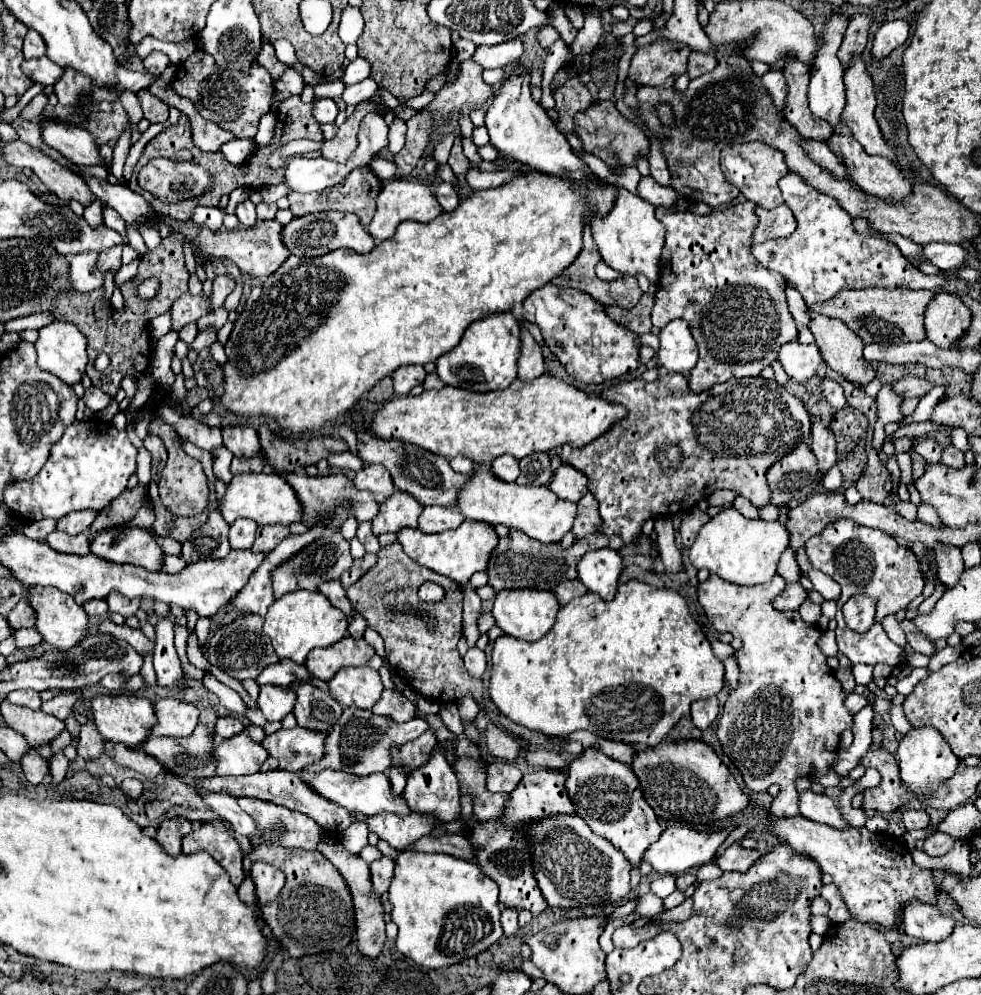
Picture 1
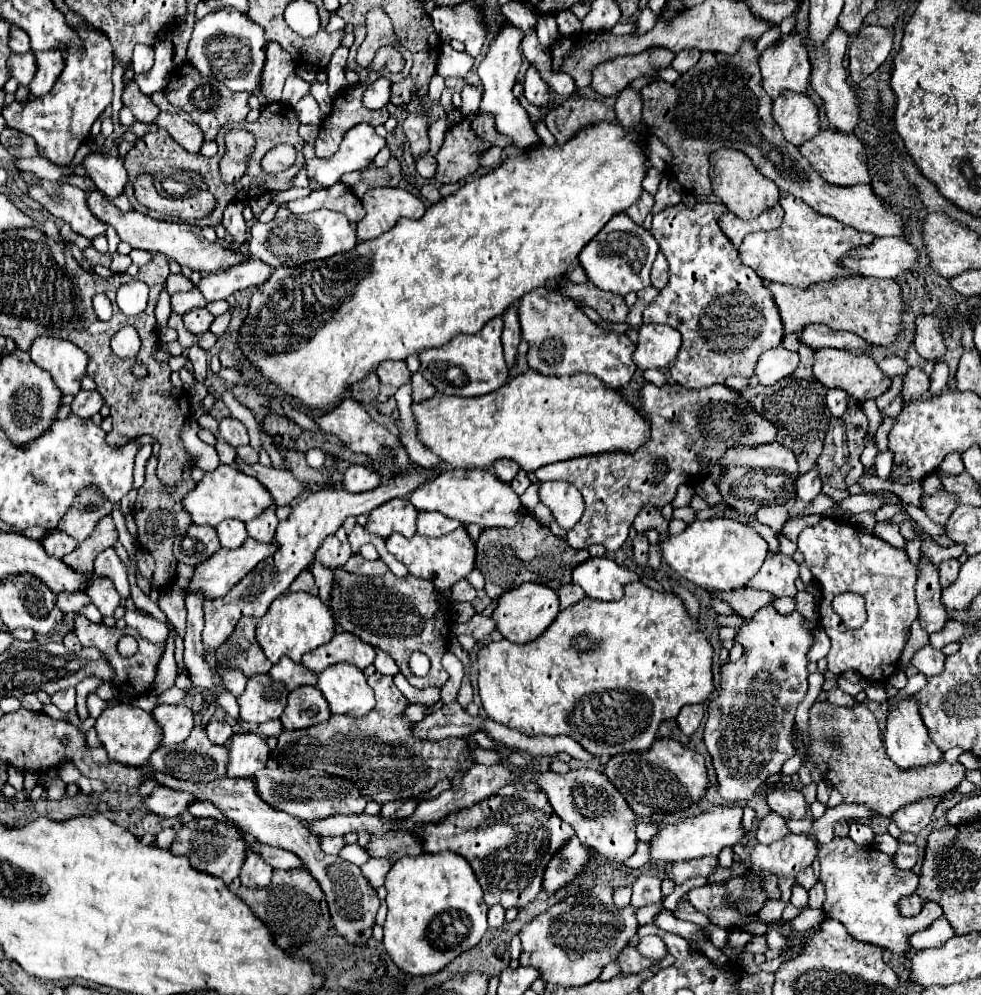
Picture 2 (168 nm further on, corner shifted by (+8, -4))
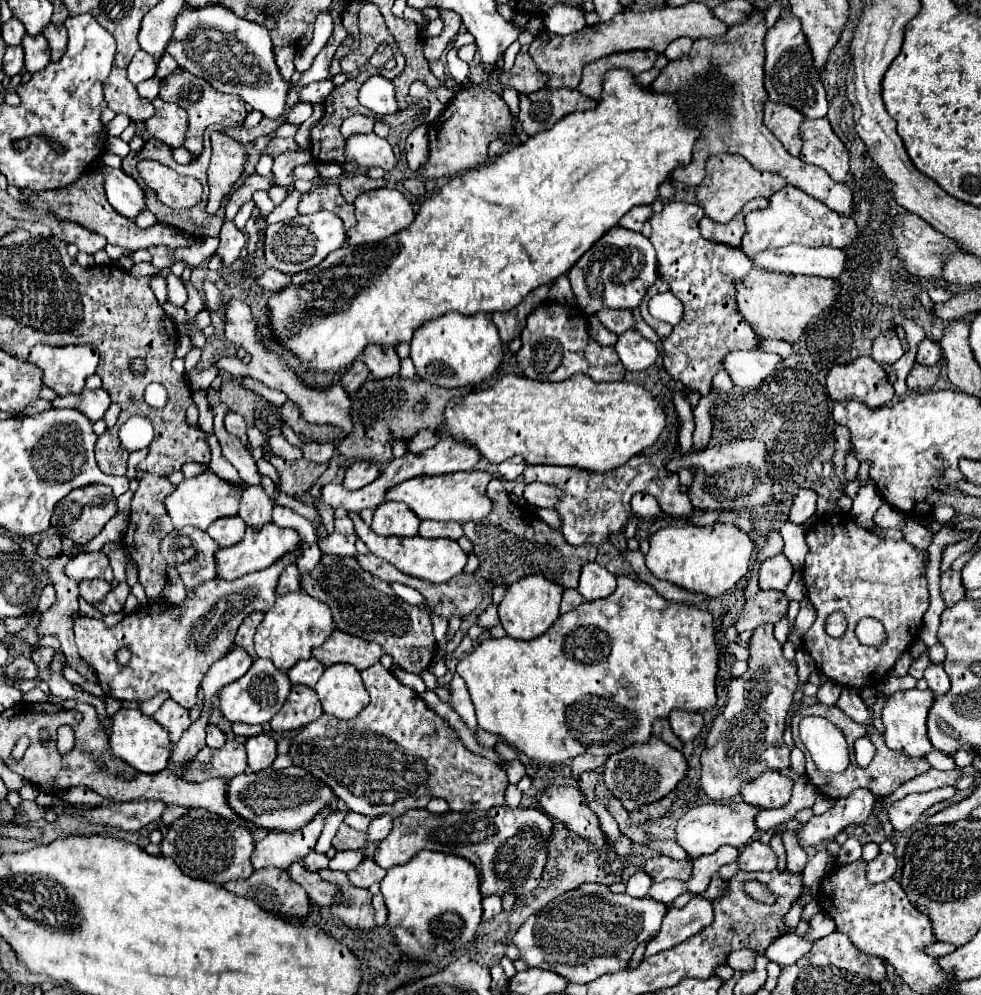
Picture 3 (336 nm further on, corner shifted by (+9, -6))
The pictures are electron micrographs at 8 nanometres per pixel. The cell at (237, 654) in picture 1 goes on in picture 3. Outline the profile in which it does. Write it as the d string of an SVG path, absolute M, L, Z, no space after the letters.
M253 613L253 615L245 617L237 631L237 637L235 637L235 647L245 649L251 659L257 659L257 653L253 649L253 633L255 633L255 627L261 623L261 619L263 619L263 613Z

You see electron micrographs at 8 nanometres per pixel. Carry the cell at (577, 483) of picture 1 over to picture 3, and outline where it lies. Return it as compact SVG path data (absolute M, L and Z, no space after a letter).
M529 483L523 491L523 499L535 507L547 507L555 509L555 505L561 499L561 489L549 483Z

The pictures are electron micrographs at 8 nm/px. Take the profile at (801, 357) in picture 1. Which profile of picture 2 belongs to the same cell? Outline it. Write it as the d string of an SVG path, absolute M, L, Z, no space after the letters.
M774 347L758 357L754 375L760 379L762 385L774 385L780 379L788 377L790 373L794 373L796 367L798 367L798 353L788 351L784 347Z

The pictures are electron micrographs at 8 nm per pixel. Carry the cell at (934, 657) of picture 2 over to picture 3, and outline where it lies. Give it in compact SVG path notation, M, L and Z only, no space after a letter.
M929 663L929 667L925 669L925 679L929 683L929 689L935 693L935 695L941 695L945 691L949 691L949 677L943 669L943 663Z

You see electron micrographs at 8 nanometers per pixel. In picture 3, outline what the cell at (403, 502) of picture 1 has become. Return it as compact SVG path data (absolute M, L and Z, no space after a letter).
M387 501L375 509L371 529L381 537L413 537L417 535L421 519L405 503Z

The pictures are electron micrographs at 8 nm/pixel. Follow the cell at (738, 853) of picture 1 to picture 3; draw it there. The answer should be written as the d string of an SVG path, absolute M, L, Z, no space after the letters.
M657 855L645 863L645 871L651 875L653 881L665 881L665 879L681 879L689 881L691 873L691 863L685 861L675 861L671 857Z

